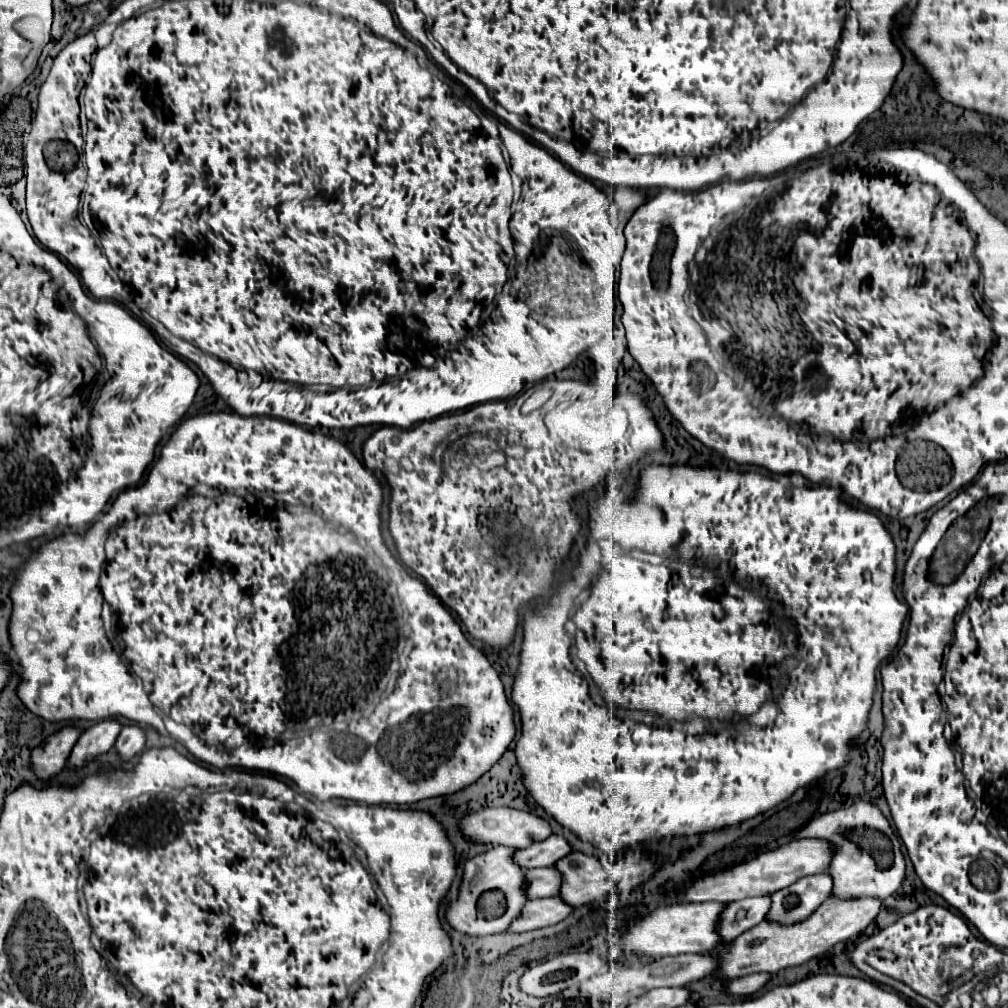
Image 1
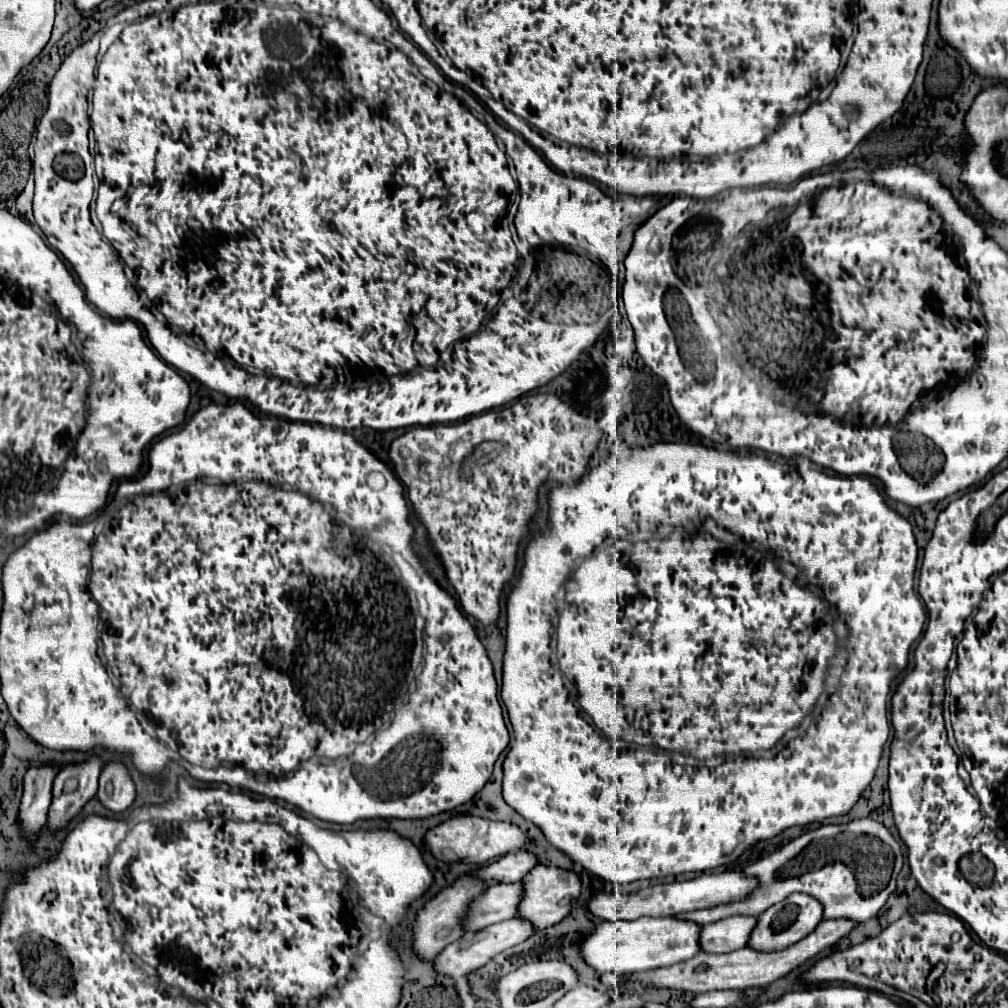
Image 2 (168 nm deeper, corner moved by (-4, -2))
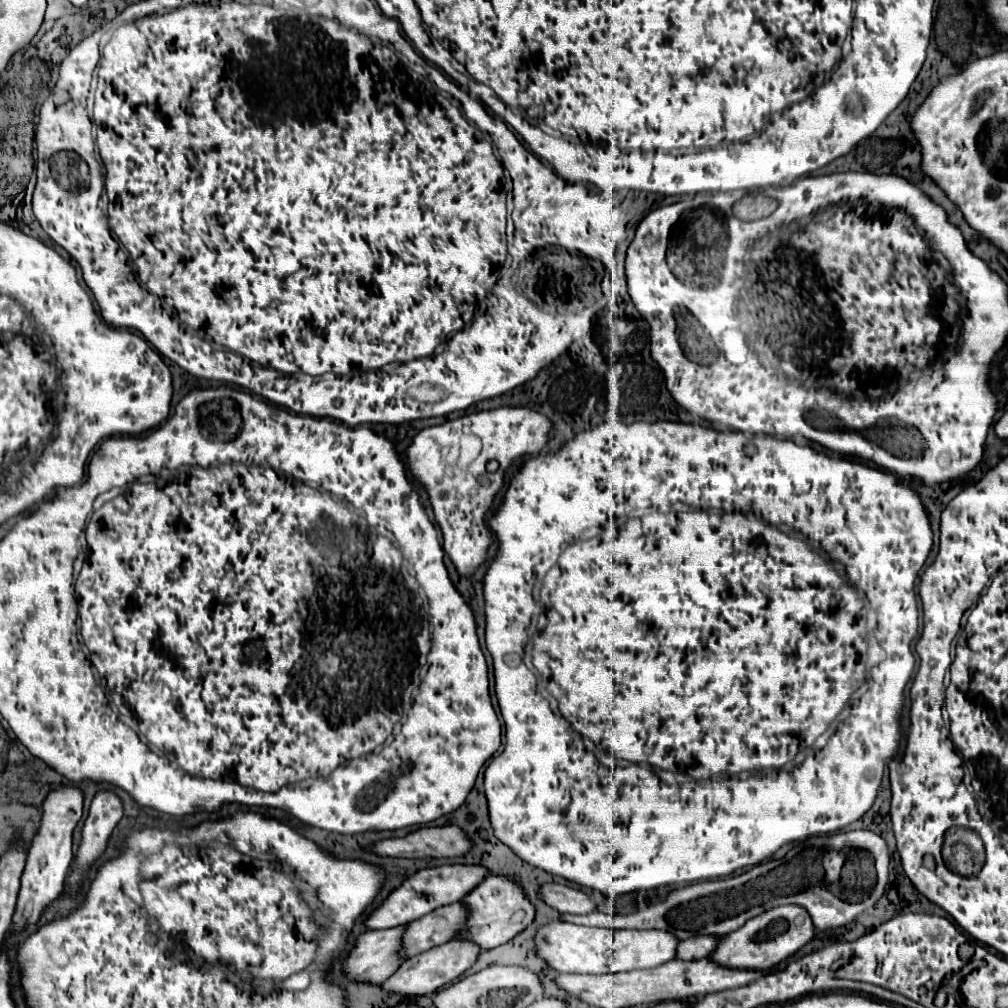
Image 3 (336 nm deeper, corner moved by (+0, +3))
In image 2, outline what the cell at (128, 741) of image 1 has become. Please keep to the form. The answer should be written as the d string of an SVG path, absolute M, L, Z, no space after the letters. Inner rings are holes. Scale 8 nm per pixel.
M114 762L108 764L100 774L100 788L98 788L100 804L114 814L122 814L132 806L134 796L136 790L128 770L122 764Z

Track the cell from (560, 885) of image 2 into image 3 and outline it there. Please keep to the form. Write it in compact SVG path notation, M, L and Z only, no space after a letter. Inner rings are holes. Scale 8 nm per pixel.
M506 875L488 877L484 883L472 889L472 893L464 897L464 901L470 907L470 919L468 919L468 929L460 933L460 937L474 939L484 949L494 949L498 945L508 943L520 931L524 931L536 917L536 907L526 895L524 887Z

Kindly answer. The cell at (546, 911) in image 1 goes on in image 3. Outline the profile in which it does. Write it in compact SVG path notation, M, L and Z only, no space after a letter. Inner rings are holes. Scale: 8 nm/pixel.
M450 939L444 945L432 947L420 955L410 957L386 983L382 983L382 987L386 991L394 991L394 993L400 993L404 997L434 993L442 985L456 981L464 971L468 971L476 963L480 953L482 953L482 949L472 939Z

